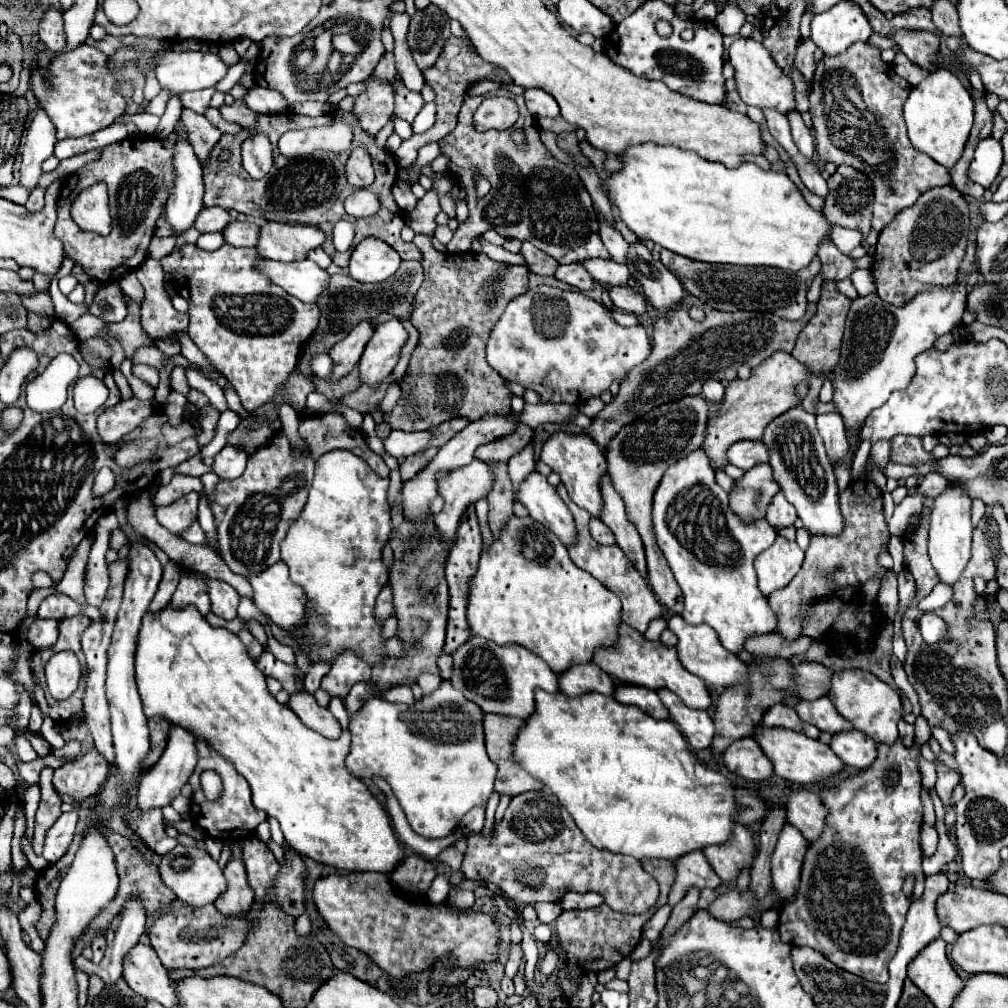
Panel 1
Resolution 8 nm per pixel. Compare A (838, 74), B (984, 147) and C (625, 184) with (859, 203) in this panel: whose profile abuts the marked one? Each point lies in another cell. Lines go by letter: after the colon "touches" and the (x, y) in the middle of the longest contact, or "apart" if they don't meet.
A: touches (871, 184)
B: apart
C: touches (826, 218)

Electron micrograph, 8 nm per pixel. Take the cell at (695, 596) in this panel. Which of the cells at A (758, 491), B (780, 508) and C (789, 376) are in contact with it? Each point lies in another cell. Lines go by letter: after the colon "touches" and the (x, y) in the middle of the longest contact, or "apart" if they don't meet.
A: touches (738, 516)
B: touches (770, 525)
C: touches (708, 459)

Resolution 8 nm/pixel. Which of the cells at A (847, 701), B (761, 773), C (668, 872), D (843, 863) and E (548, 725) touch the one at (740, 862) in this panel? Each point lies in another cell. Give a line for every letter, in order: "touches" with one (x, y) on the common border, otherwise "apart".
A: apart
B: apart
C: apart
D: apart
E: touches (722, 844)

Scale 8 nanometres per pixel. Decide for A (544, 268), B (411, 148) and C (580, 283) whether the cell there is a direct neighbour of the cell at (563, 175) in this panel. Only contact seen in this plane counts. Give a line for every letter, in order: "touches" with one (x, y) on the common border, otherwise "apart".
A: touches (542, 250)
B: touches (449, 133)
C: touches (569, 262)

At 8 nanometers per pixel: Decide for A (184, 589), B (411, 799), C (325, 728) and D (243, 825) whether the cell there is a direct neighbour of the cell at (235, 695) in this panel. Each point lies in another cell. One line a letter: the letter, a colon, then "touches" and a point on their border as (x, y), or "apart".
A: touches (187, 607)
B: touches (345, 761)
C: touches (311, 728)
D: touches (237, 772)

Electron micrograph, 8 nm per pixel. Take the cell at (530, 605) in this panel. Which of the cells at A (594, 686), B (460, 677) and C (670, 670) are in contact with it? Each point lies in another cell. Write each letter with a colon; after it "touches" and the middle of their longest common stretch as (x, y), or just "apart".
A: touches (575, 664)
B: touches (521, 646)
C: touches (608, 647)

